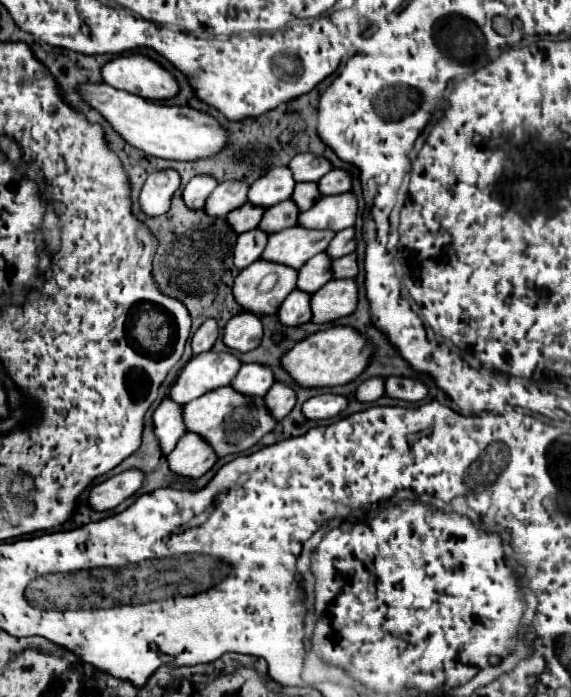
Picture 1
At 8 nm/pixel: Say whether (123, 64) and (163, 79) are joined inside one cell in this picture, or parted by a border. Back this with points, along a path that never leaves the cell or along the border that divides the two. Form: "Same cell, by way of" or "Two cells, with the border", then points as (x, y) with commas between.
Same cell, by way of (143, 78)

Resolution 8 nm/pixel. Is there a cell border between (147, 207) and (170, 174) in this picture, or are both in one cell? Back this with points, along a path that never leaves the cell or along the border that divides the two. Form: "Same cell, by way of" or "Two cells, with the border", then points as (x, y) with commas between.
Same cell, by way of (158, 201), (172, 180)

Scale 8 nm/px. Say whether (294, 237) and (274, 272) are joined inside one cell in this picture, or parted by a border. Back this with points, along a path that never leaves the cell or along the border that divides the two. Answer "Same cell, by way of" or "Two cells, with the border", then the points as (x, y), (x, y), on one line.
Two cells, with the border (261, 258), (267, 259), (269, 262), (281, 263), (282, 265), (294, 267), (294, 269), (297, 270)

